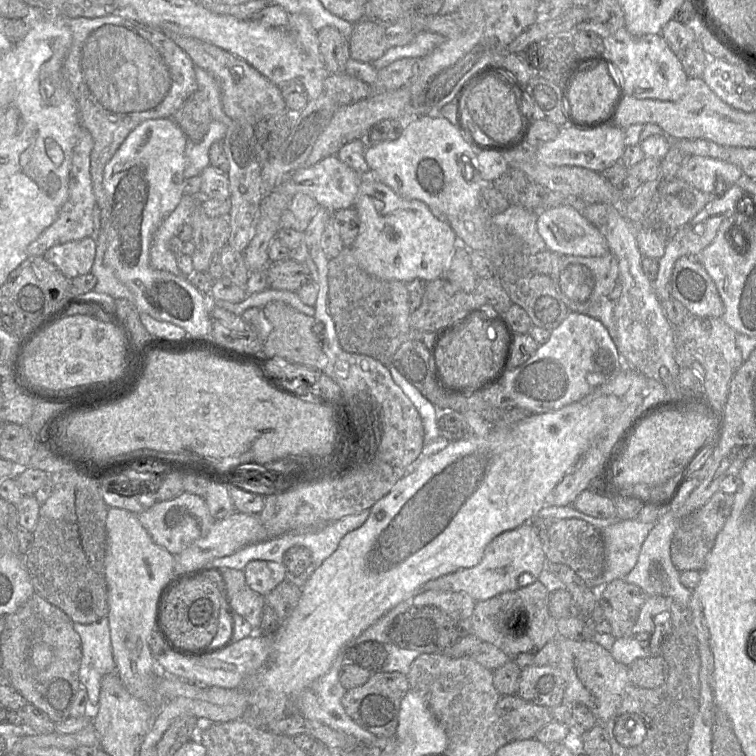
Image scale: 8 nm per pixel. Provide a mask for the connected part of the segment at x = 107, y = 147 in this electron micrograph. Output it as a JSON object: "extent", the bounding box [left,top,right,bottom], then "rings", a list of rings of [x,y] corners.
{"extent":[64,13,198,299],"rings":[[[110,13],[95,18],[66,19],[72,31],[72,43],[64,61],[64,73],[69,90],[76,101],[82,127],[88,130],[93,139],[90,155],[90,173],[96,203],[101,212],[101,228],[96,238],[96,254],[91,273],[97,283],[95,293],[106,294],[113,299],[130,299],[129,289],[116,277],[113,270],[105,264],[104,254],[107,237],[103,229],[103,209],[107,194],[104,186],[104,168],[113,157],[129,133],[148,119],[171,118],[182,104],[198,90],[195,64],[188,54],[162,30],[144,24],[136,18],[123,13]]]}

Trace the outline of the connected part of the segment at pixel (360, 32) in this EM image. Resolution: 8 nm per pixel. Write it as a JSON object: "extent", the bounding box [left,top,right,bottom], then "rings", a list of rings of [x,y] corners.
{"extent":[349,19,389,63],"rings":[[[362,19],[353,24],[349,37],[350,57],[354,60],[372,63],[389,48],[386,43],[385,25]]]}

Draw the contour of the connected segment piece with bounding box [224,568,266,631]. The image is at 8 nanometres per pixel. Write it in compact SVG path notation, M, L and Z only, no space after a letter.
M224 568L224 579L235 613L242 616L256 631L266 605L265 598L249 587L243 570Z

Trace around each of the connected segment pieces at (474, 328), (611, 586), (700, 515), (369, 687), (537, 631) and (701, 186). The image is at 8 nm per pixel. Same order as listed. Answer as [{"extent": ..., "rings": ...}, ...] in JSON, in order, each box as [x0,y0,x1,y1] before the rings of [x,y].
[{"extent":[437,315,509,388],"rings":[[[474,315],[467,325],[446,336],[437,349],[437,362],[444,381],[452,386],[473,388],[492,377],[504,362],[509,332],[499,323]]]},{"extent":[592,579,646,639],"rings":[[[616,579],[592,589],[597,604],[611,625],[611,634],[616,639],[630,635],[646,600],[643,590],[623,579]]]},{"extent":[670,490,734,571],"rings":[[[719,490],[704,505],[679,520],[670,546],[671,561],[678,571],[700,571],[703,568],[718,533],[731,514],[733,503],[734,494],[727,494]]]},{"extent":[342,672,409,738],"rings":[[[376,672],[364,685],[347,690],[342,705],[347,715],[362,729],[378,738],[393,738],[398,726],[401,701],[409,690],[406,675],[399,672]]]},{"extent":[470,580,558,657],"rings":[[[535,580],[528,586],[476,602],[470,618],[472,634],[482,642],[493,644],[509,657],[520,653],[536,653],[545,644],[558,638],[556,620],[549,612],[550,594],[540,581]]]},{"extent":[676,155,743,195],"rings":[[[694,155],[686,158],[676,177],[704,193],[714,195],[714,191],[725,192],[735,183],[740,183],[743,172],[730,162]]]}]

